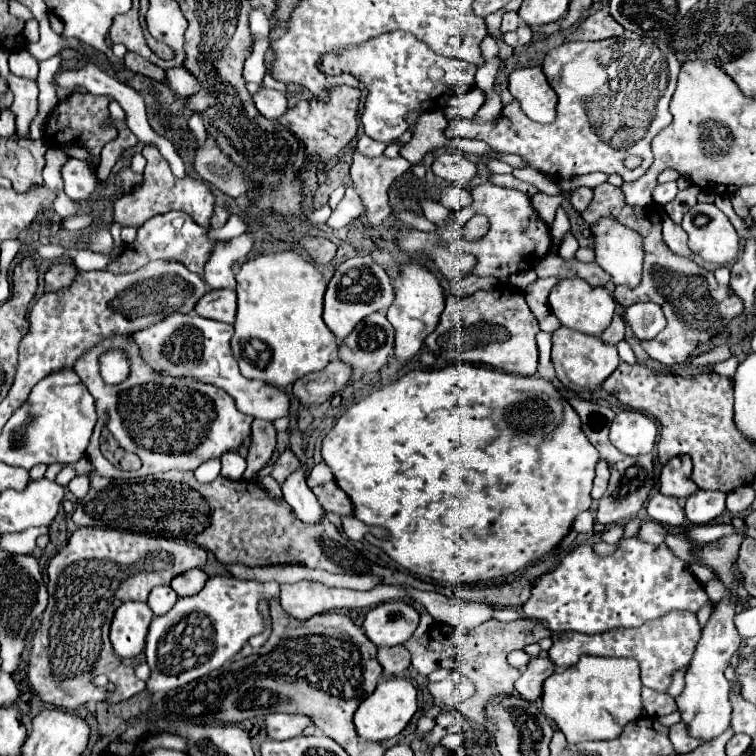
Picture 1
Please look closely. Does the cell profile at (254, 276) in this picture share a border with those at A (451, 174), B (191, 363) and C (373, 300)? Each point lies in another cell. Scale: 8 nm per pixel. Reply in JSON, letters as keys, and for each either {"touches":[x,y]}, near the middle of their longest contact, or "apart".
{"A":"apart","B":{"touches":[239,368]},"C":{"touches":[322,315]}}

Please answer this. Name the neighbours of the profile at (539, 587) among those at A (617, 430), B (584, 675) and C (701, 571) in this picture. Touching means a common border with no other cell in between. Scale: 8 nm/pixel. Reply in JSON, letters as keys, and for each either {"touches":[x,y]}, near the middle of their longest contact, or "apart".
{"A":"apart","B":"apart","C":{"touches":[694,575]}}

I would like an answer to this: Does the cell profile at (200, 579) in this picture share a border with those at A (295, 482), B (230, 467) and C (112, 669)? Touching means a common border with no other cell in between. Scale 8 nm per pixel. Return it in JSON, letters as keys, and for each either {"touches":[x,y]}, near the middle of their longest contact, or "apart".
{"A":"apart","B":"apart","C":{"touches":[182,573]}}

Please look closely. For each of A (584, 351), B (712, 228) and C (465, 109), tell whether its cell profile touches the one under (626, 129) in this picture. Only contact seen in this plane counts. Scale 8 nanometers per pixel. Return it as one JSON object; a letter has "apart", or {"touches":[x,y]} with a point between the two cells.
{"A":"apart","B":"apart","C":{"touches":[461,117]}}

